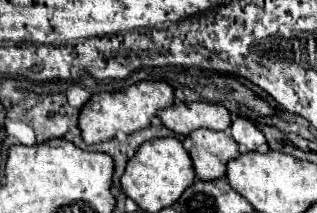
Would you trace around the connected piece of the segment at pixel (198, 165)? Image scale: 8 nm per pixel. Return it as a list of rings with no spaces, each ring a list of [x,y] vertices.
[[[198,130],[190,134],[194,146],[190,158],[194,162],[194,172],[202,180],[214,180],[226,176],[226,164],[240,156],[236,140],[226,132]]]

